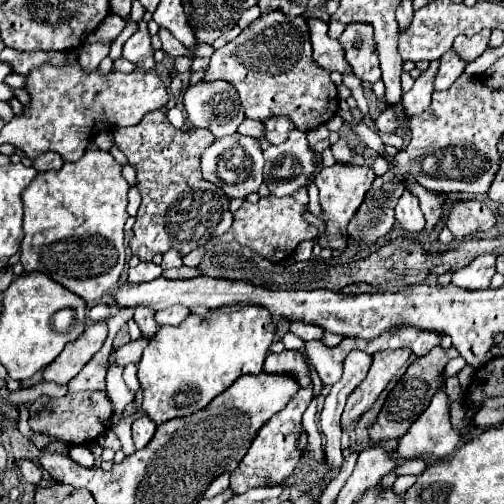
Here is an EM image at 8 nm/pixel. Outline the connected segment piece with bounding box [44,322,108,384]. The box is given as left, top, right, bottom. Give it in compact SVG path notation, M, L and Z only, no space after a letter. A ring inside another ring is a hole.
M106 322L86 326L86 330L74 342L64 346L60 356L48 368L44 368L44 380L52 380L56 384L68 384L102 348L106 336L108 336Z

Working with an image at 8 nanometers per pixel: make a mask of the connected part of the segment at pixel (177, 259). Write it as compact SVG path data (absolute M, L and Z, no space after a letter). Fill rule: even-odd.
M168 250L164 254L164 260L162 260L162 268L168 270L168 268L180 268L182 266L182 254L178 250Z

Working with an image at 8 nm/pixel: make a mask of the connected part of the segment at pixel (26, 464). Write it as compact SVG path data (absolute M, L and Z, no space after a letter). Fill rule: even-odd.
M18 460L16 464L18 464L20 474L24 476L26 482L30 482L30 484L40 482L40 478L42 478L42 470L40 470L34 462L30 462L30 460Z

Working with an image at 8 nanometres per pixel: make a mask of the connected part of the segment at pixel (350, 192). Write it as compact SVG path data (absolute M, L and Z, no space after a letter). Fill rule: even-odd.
M334 164L330 168L320 170L320 174L316 174L316 186L320 190L320 208L322 208L322 222L326 226L324 236L318 238L318 244L322 248L330 248L330 250L344 250L346 248L346 240L348 240L348 232L346 226L348 222L354 218L354 214L358 212L360 204L364 202L366 192L370 190L372 182L374 182L374 172L368 166L352 166L352 164Z

